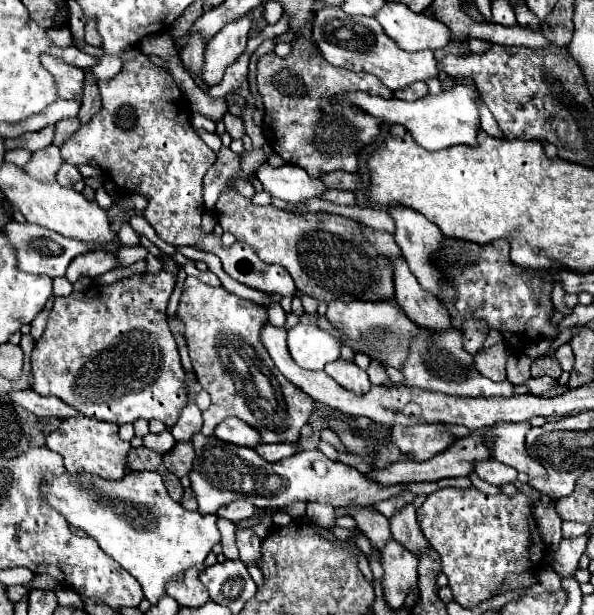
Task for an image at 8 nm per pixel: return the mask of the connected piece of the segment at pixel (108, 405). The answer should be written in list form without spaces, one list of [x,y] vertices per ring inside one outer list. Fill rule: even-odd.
[[[143,273],[143,275],[133,275],[129,279],[121,279],[117,283],[111,283],[111,285],[97,285],[89,291],[73,291],[71,295],[67,297],[57,297],[55,299],[55,305],[53,309],[49,311],[49,319],[47,319],[47,327],[45,327],[45,333],[41,335],[41,339],[35,343],[35,349],[31,353],[31,369],[33,369],[33,391],[39,393],[39,395],[53,395],[53,397],[59,397],[61,401],[65,401],[67,405],[75,407],[79,413],[83,413],[85,417],[91,417],[91,419],[99,419],[99,421],[111,421],[111,423],[117,423],[117,425],[123,425],[123,423],[133,423],[137,419],[159,419],[163,421],[167,427],[173,427],[183,411],[183,407],[187,405],[187,373],[179,361],[179,351],[177,351],[177,343],[169,331],[169,323],[167,323],[167,305],[169,305],[169,297],[175,289],[175,275],[173,273],[159,273],[159,275],[149,275],[149,273]]]

